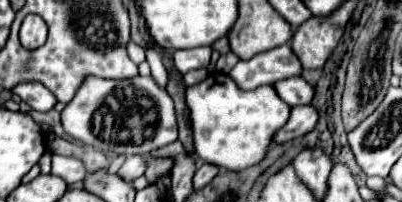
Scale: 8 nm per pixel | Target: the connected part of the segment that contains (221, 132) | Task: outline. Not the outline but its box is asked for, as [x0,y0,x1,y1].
[185,73,291,171]

